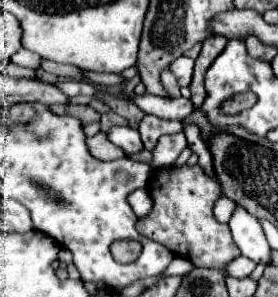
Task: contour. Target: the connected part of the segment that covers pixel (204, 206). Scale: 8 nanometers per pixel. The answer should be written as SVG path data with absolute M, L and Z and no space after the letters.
M197 165L155 169L147 187L153 197L153 211L137 221L139 233L167 245L175 255L189 259L195 267L223 269L241 255L231 237L229 225L219 223L213 217L213 203L221 195L221 187L217 181L211 181L203 169Z

